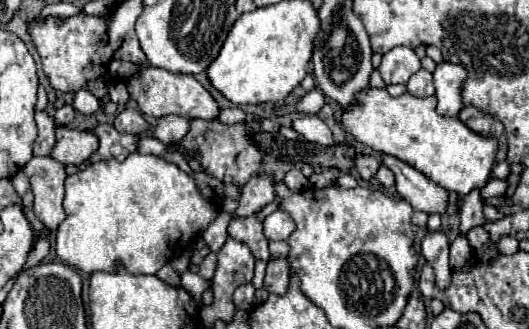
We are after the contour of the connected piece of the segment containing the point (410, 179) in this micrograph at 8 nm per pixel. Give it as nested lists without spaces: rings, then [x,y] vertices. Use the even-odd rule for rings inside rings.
[[[380,154],[380,158],[382,158],[382,164],[388,170],[392,170],[396,176],[396,192],[406,202],[410,202],[414,210],[422,210],[426,214],[432,214],[432,212],[442,214],[446,210],[449,192],[444,188],[436,186],[430,178],[426,178],[406,162],[400,162],[398,158],[392,158],[388,154]]]

